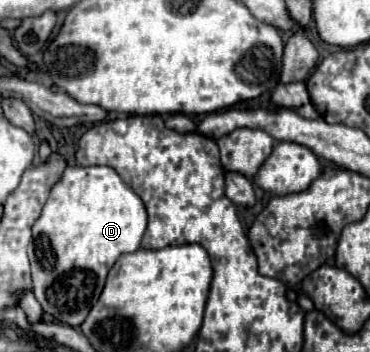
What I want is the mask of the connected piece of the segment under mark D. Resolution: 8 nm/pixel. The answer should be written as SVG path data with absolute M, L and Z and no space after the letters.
M67 167L51 187L41 217L33 225L29 251L33 293L43 311L77 327L97 303L107 273L123 253L141 247L147 213L141 197L111 167Z

